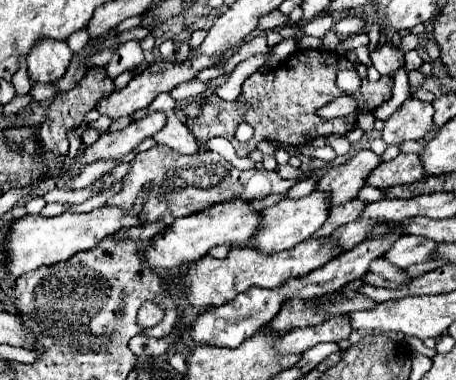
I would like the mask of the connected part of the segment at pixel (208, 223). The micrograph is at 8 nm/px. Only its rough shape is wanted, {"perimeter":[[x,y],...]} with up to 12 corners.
{"perimeter":[[245,201],[175,219],[143,249],[155,269],[245,247],[261,215]]}

